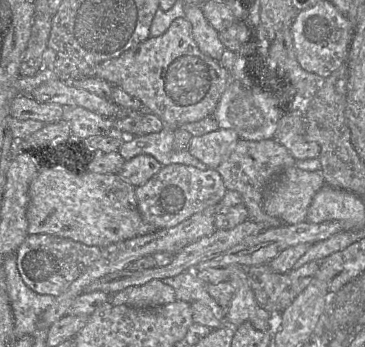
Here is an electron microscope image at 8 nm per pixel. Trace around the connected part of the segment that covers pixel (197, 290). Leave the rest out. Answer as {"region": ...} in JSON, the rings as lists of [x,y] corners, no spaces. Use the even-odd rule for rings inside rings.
{"region":[[[187,270],[174,277],[162,279],[162,281],[174,289],[176,300],[190,304],[196,301],[201,302],[207,305],[218,319],[225,319],[226,309],[219,306],[209,295],[208,283],[198,278],[193,270]]]}

